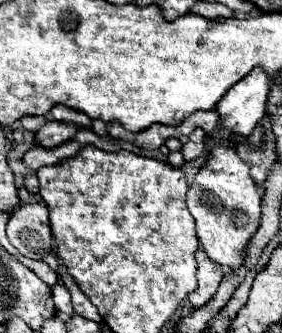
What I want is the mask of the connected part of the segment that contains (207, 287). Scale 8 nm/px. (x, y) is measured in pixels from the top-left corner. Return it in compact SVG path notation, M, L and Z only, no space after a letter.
M203 249L197 251L197 279L199 279L199 287L189 293L189 303L193 309L203 307L207 301L211 301L211 297L215 295L221 279L223 279L223 269L219 265L215 265L207 253Z

